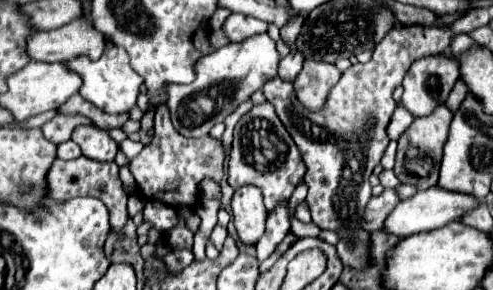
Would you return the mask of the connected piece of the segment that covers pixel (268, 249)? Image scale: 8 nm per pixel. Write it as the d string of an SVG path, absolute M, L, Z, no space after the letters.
M283 202L281 206L277 206L277 210L273 210L273 214L269 214L265 234L255 244L255 248L257 248L257 260L265 260L275 250L275 246L287 236L289 228L291 228L289 220L291 220L289 202Z

